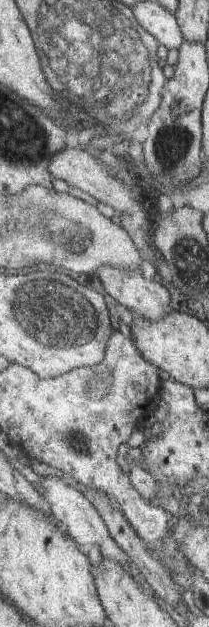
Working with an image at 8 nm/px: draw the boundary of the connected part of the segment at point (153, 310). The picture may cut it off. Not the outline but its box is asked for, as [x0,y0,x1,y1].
[96,266,171,322]

